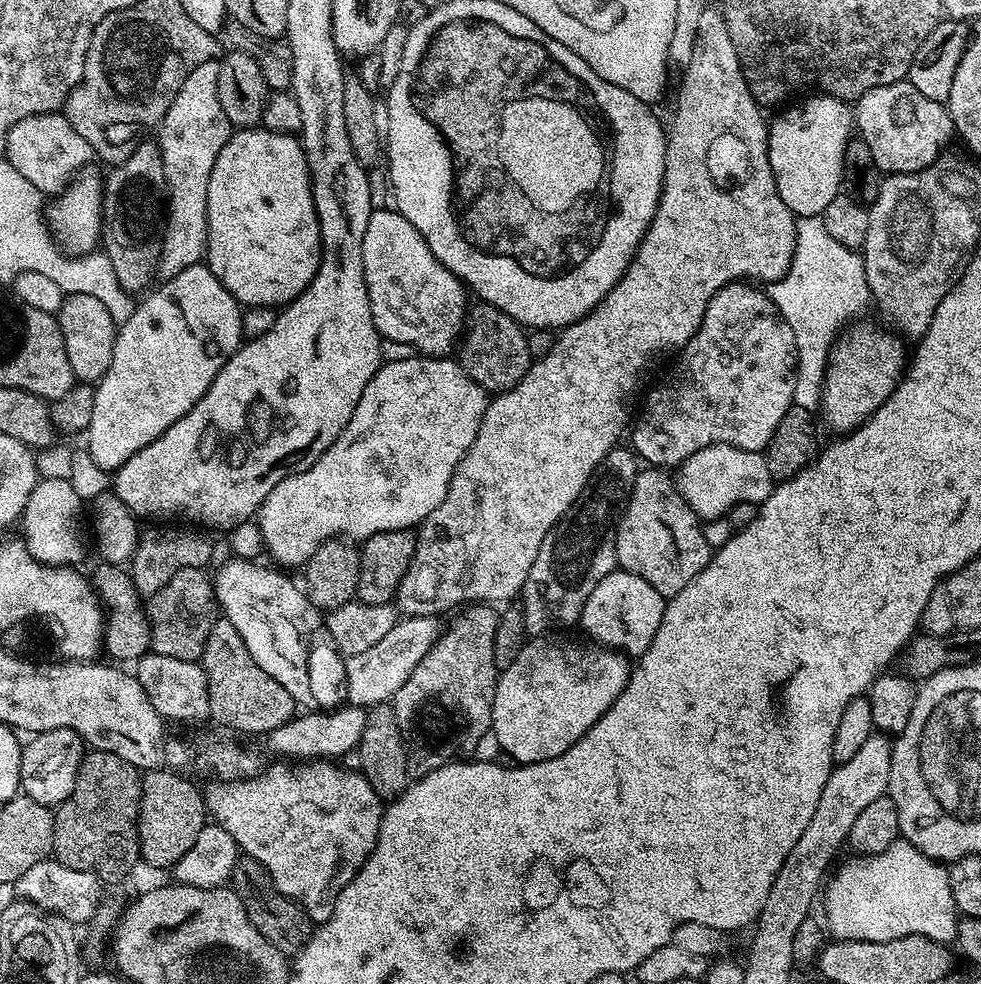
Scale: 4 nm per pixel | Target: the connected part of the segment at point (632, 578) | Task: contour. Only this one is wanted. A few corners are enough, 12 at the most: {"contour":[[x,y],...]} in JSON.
{"contour":[[613,570],[578,624],[597,645],[639,658],[658,634],[665,596]]}

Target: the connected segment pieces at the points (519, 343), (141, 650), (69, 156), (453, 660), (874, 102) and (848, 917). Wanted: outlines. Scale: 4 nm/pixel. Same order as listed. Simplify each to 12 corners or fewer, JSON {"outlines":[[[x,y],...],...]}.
{"outlines":[[[495,304],[469,311],[458,363],[489,394],[534,363],[528,332]],[[127,567],[90,579],[105,614],[103,651],[135,662],[152,646],[145,597]],[[60,112],[22,118],[3,155],[59,194],[94,160]],[[499,615],[445,627],[390,703],[408,762],[472,756],[492,726]],[[907,82],[854,104],[881,173],[917,172],[954,140],[944,104]],[[903,838],[822,892],[835,939],[957,939],[948,868]]]}

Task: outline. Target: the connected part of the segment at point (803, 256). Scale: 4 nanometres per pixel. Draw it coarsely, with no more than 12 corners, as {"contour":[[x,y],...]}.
{"contour":[[798,230],[770,295],[796,343],[796,403],[820,407],[838,337],[864,308],[864,257]]}

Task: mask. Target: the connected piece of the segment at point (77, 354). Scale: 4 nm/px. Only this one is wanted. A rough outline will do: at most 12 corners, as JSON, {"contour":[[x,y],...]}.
{"contour":[[94,294],[65,295],[55,317],[79,383],[110,370],[117,320]]}

